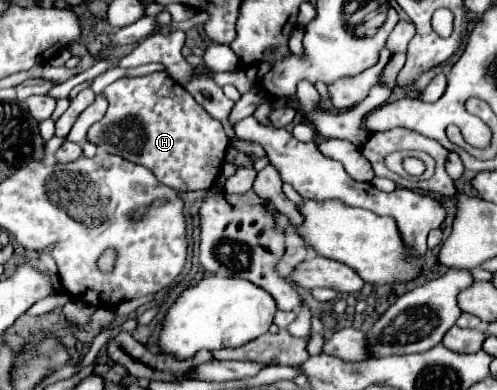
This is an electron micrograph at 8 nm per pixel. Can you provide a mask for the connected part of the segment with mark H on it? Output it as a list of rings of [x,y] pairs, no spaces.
[[[166,72],[116,80],[104,90],[104,96],[110,102],[108,112],[88,130],[96,146],[150,168],[162,184],[178,192],[206,190],[216,182],[230,141],[221,122],[204,112]]]

